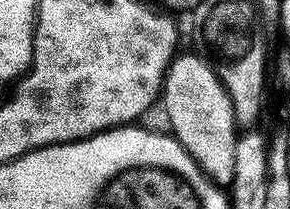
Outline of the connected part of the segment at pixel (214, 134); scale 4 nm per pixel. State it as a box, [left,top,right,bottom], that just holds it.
[160,54,238,187]

